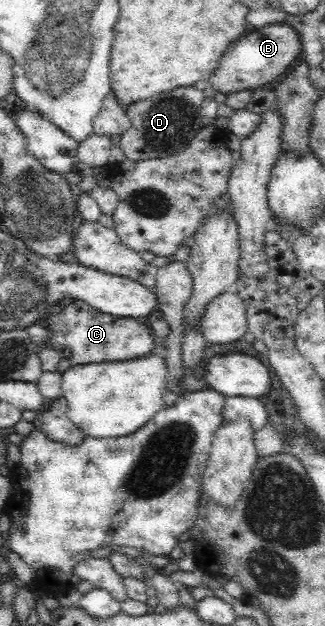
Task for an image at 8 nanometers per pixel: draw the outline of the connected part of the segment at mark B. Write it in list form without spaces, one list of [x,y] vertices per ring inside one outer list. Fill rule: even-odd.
[[[267,25],[252,29],[226,49],[225,55],[218,61],[217,69],[210,75],[209,85],[224,94],[261,89],[267,83],[280,79],[288,70],[287,66],[300,56],[298,33],[290,25]]]

